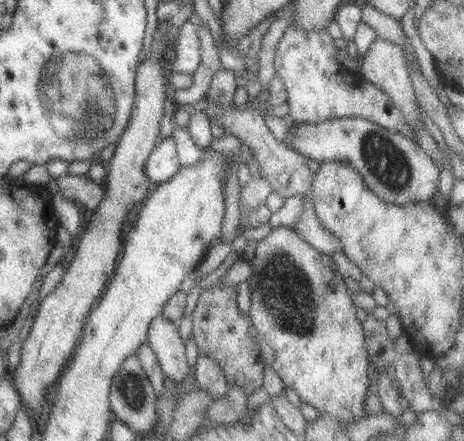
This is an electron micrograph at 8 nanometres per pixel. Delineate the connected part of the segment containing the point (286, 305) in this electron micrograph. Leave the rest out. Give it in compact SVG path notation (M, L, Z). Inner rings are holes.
M276 227L271 229L266 237L256 242L254 255L246 263L252 267L250 278L248 278L251 293L250 309L246 315L252 323L253 331L256 331L255 337L263 363L276 373L287 389L295 391L300 401L304 401L316 409L317 414L329 415L329 417L346 425L356 422L358 418L364 418L366 414L362 407L370 381L368 374L371 373L371 364L368 361L368 353L364 345L361 323L354 315L356 308L352 305L351 295L346 293L346 286L342 281L343 276L338 273L331 256L318 253L318 250L310 247L300 236L297 236L292 228Z

